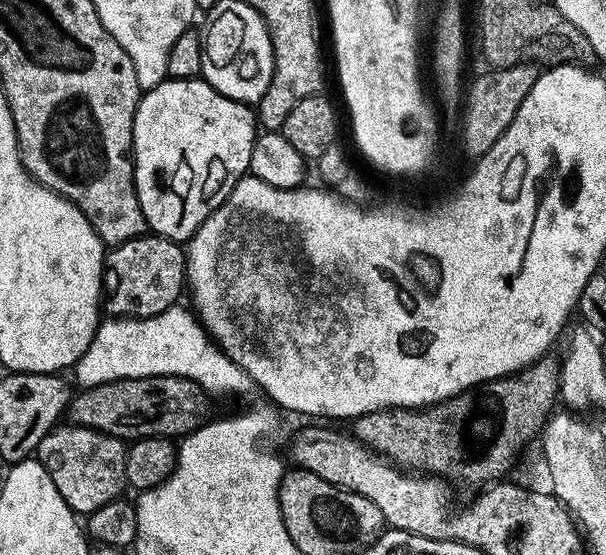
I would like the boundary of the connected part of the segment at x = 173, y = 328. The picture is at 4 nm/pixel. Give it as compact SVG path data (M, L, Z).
M180 307L153 316L101 319L86 354L74 366L80 386L143 376L185 376L209 394L250 388L247 374L213 343L199 319Z

